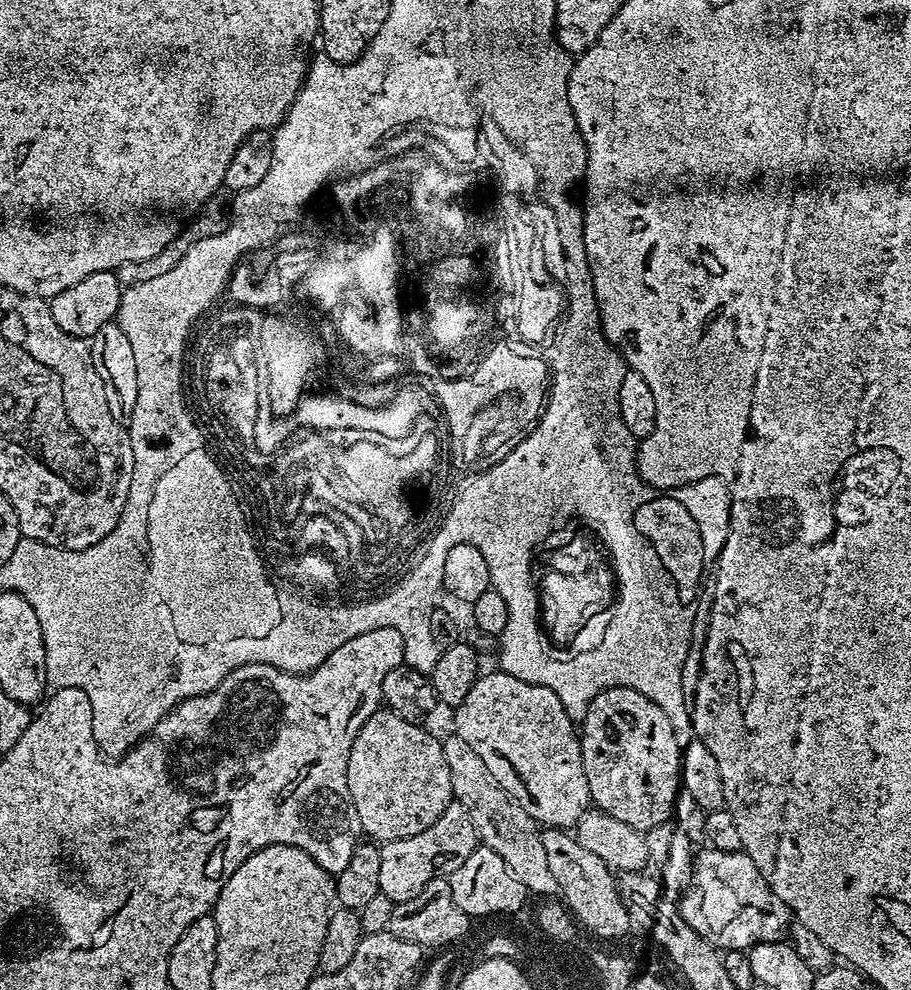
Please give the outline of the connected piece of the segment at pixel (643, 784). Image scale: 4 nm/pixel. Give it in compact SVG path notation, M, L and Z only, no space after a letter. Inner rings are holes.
M629 688L602 690L588 703L586 714L578 724L578 735L582 750L582 766L586 770L586 782L590 786L592 804L599 811L610 814L610 818L618 818L618 822L626 822L626 826L634 826L634 830L645 834L654 826L667 824L673 819L676 811L676 798L682 791L680 782L680 754L682 749L678 746L678 738L674 738L674 726L670 726L670 718L666 718L666 714L662 714L661 708L654 706L654 702L650 702L650 698L646 698L646 694L638 694L638 690L630 690Z

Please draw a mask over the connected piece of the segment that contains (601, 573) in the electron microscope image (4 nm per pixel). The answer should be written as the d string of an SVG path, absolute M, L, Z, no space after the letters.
M600 538L596 552L604 554L600 560L600 570L592 570L590 574L580 576L580 578L566 578L558 574L540 576L540 590L535 590L535 594L538 598L540 625L546 626L546 630L538 628L538 631L541 640L552 644L556 650L558 650L558 638L564 640L570 634L574 636L574 630L576 628L582 630L590 618L601 616L607 620L621 605L623 589L619 585L620 570L616 559L610 555L609 547L602 538Z

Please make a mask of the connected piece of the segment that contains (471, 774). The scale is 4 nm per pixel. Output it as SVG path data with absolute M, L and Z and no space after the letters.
M455 734L443 737L444 753L446 754L446 766L450 766L450 782L452 783L452 795L455 803L466 806L470 814L470 822L474 822L479 843L485 848L494 850L494 854L502 854L502 862L510 866L514 878L529 893L548 898L556 892L554 874L546 866L546 846L540 837L541 829L536 821L518 806L518 802L486 770L486 762L474 754L474 750L467 742Z

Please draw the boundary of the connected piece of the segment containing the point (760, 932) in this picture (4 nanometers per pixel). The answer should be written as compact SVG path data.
M705 847L703 851L695 853L684 897L678 900L686 925L717 950L745 951L762 942L784 940L794 923L793 914L762 878L752 859L743 850L723 852Z

